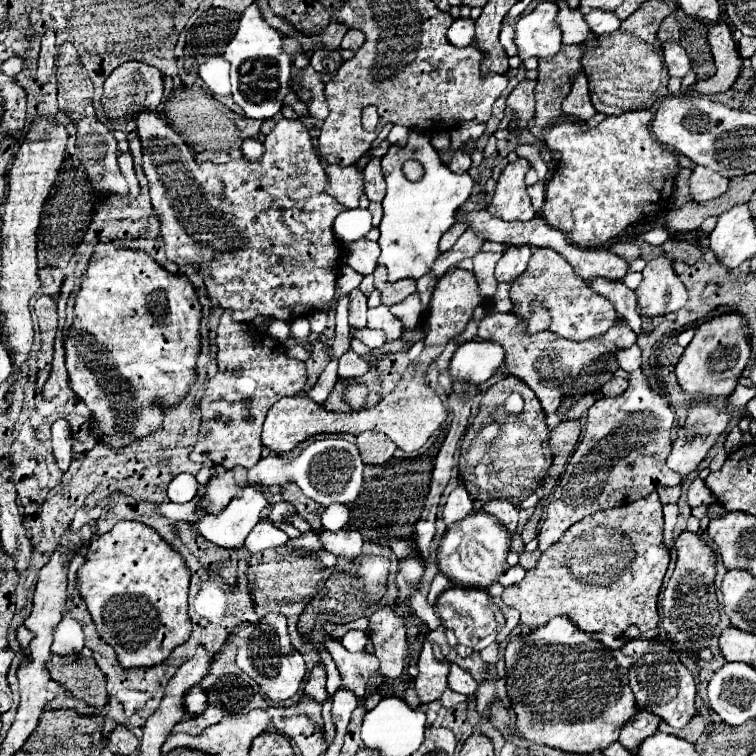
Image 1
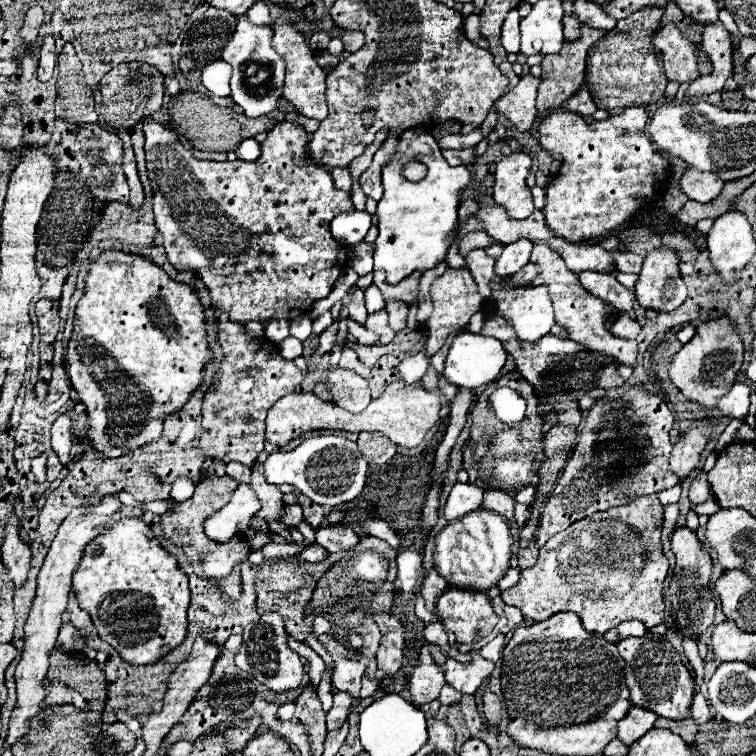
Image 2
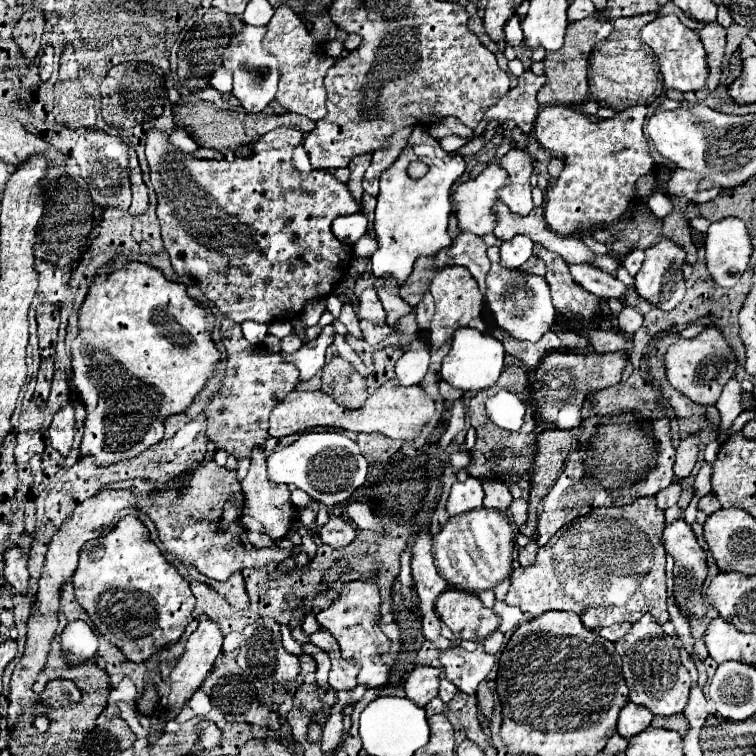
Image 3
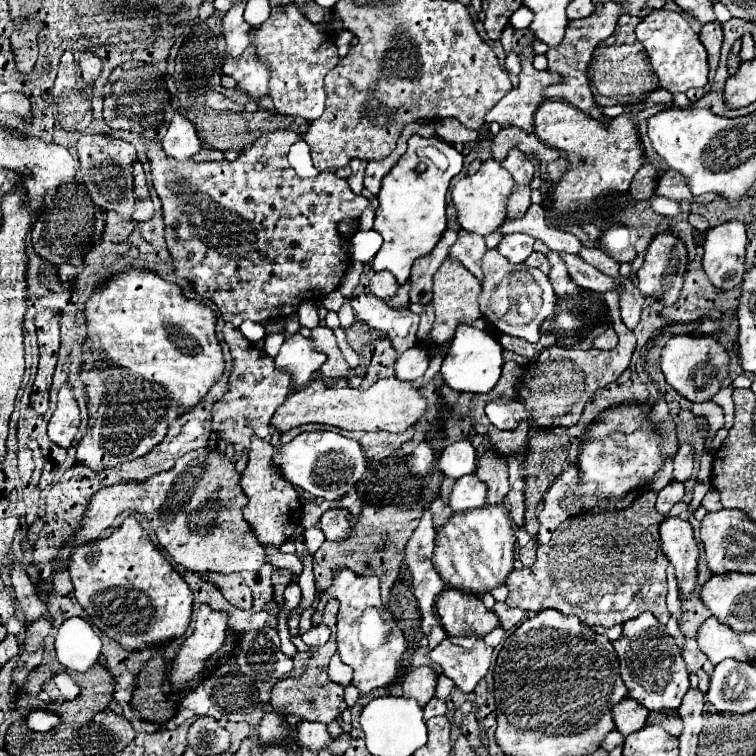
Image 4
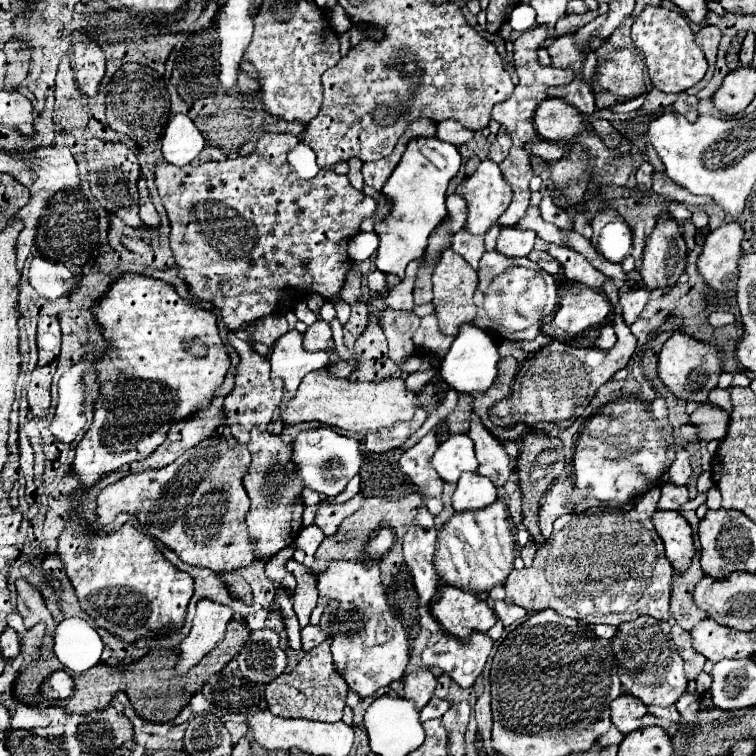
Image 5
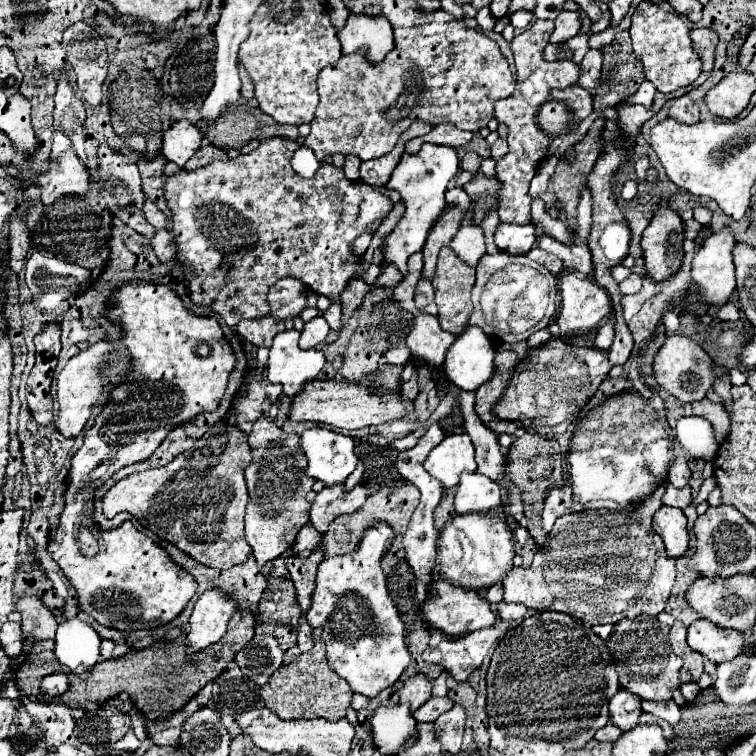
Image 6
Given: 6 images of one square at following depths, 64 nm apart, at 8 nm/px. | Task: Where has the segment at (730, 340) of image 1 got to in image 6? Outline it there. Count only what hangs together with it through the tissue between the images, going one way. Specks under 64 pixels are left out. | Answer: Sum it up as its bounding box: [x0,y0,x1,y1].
[654,334,714,402]

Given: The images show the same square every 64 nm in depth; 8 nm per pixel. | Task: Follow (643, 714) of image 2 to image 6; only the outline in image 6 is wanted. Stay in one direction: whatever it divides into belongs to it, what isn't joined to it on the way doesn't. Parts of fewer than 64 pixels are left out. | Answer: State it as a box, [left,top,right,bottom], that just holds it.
[608,688,642,730]

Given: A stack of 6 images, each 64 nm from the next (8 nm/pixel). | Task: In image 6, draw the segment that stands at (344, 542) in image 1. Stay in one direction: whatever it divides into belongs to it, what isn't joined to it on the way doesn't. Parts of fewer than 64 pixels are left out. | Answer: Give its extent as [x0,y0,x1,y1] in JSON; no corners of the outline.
[310,482,368,532]

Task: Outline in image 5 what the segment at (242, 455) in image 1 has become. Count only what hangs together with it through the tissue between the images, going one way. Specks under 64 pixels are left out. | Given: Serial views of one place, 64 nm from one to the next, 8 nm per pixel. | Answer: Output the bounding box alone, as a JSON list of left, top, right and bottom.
[224,332,284,444]

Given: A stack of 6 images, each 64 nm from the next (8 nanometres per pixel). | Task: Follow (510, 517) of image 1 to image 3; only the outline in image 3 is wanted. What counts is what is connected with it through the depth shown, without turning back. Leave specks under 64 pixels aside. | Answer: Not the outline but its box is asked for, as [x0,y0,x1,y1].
[482,478,512,510]

